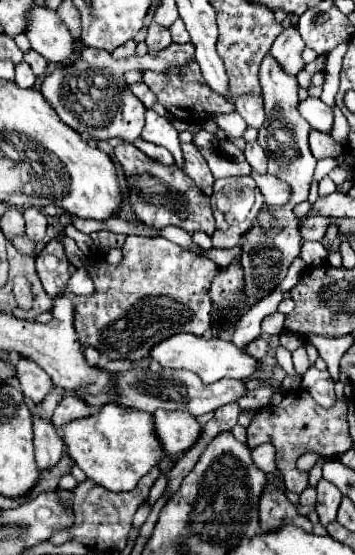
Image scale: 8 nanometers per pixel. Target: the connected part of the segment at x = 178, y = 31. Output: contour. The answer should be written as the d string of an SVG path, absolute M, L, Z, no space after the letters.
M179 18L174 22L174 25L169 28L172 41L176 43L188 43L190 41L190 35L185 29L183 21Z

